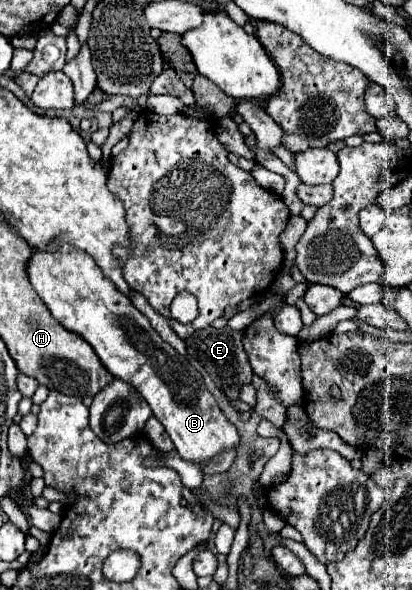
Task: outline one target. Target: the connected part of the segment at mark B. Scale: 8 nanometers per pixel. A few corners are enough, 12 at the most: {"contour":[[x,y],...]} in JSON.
{"contour":[[72,245],[34,291],[138,389],[182,459],[240,445],[202,375]]}

